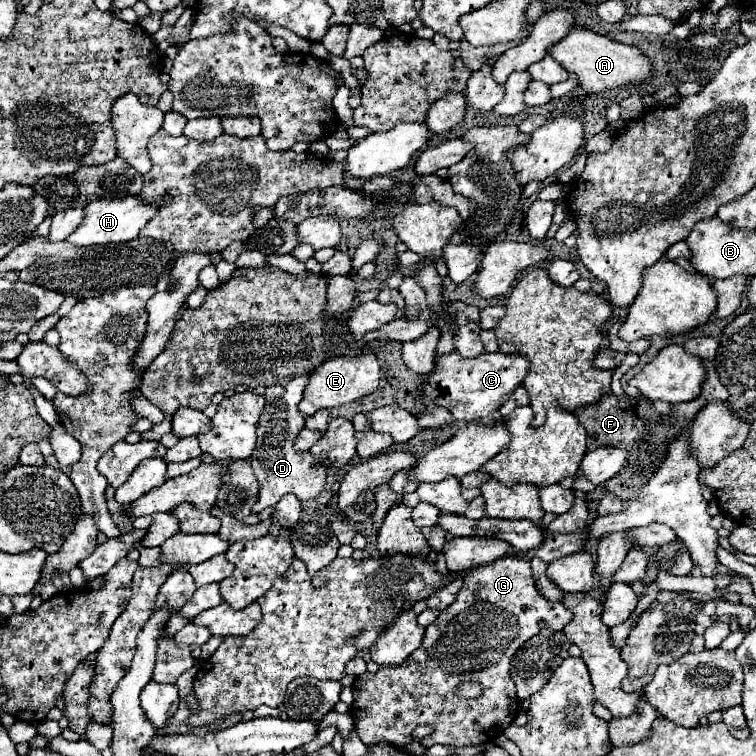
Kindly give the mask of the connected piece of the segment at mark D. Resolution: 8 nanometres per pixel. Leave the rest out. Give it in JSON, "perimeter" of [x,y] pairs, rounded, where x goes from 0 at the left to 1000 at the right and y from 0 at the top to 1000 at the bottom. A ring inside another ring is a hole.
{"perimeter":[[[398,496],[385,501],[380,509],[361,509],[353,512],[351,520],[351,541],[345,544],[343,552],[343,567],[340,567],[340,607],[332,607],[335,623],[343,636],[343,663],[335,668],[337,679],[345,679],[351,671],[364,668],[374,655],[388,652],[393,660],[406,663],[417,660],[431,639],[433,618],[419,615],[414,618],[414,604],[411,599],[396,602],[388,594],[388,586],[401,567],[401,549],[396,546],[393,536],[401,525],[401,515],[409,504],[409,496]]]}

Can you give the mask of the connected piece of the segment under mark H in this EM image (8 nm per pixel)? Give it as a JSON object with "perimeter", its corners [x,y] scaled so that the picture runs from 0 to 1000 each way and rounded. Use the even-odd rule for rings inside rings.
{"perimeter":[[[165,261],[165,263],[131,263],[126,269],[118,269],[112,274],[112,287],[107,298],[89,313],[91,321],[99,327],[123,327],[123,324],[144,324],[144,321],[168,321],[179,316],[187,306],[187,300],[205,284],[205,271],[189,271],[181,261]]]}

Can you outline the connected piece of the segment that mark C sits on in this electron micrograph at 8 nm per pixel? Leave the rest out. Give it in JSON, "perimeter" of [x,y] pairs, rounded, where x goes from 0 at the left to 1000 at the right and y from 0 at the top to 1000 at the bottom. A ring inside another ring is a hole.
{"perimeter":[[[591,467],[575,483],[575,491],[562,501],[560,520],[565,525],[578,525],[578,536],[591,538],[599,546],[602,557],[626,560],[655,546],[665,533],[671,533],[697,493],[700,478],[692,470],[639,467],[628,475],[615,475],[607,467]]]}

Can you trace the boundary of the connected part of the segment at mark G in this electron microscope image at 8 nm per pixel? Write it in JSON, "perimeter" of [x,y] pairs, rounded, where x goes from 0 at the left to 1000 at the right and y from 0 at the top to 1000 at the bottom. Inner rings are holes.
{"perimeter":[[[665,737],[655,745],[636,747],[626,755],[620,755],[612,763],[612,779],[607,782],[607,792],[589,808],[581,811],[581,816],[565,829],[560,853],[538,869],[538,874],[528,882],[501,882],[499,890],[480,890],[467,903],[467,919],[470,930],[464,933],[464,946],[470,951],[472,972],[483,985],[496,985],[501,980],[512,980],[525,988],[536,988],[546,980],[544,970],[552,959],[567,956],[575,959],[575,970],[557,978],[562,988],[570,988],[575,983],[586,985],[639,985],[649,983],[663,972],[676,954],[687,946],[687,925],[681,919],[681,903],[673,893],[673,877],[676,866],[705,840],[710,840],[716,832],[742,835],[750,821],[755,819],[755,811],[745,798],[729,798],[713,787],[708,776],[708,766],[702,761],[702,750],[697,742],[684,737]],[[610,901],[634,901],[639,906],[639,919],[628,925],[610,925],[602,919],[602,909]]]}

